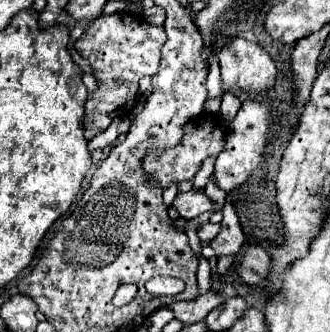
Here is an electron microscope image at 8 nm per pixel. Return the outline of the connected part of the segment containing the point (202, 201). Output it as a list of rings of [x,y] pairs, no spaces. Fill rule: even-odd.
[[[189,191],[189,193],[181,193],[175,197],[173,207],[179,211],[179,215],[183,219],[195,219],[203,213],[209,213],[215,209],[215,201],[211,197],[207,197],[203,191]]]

